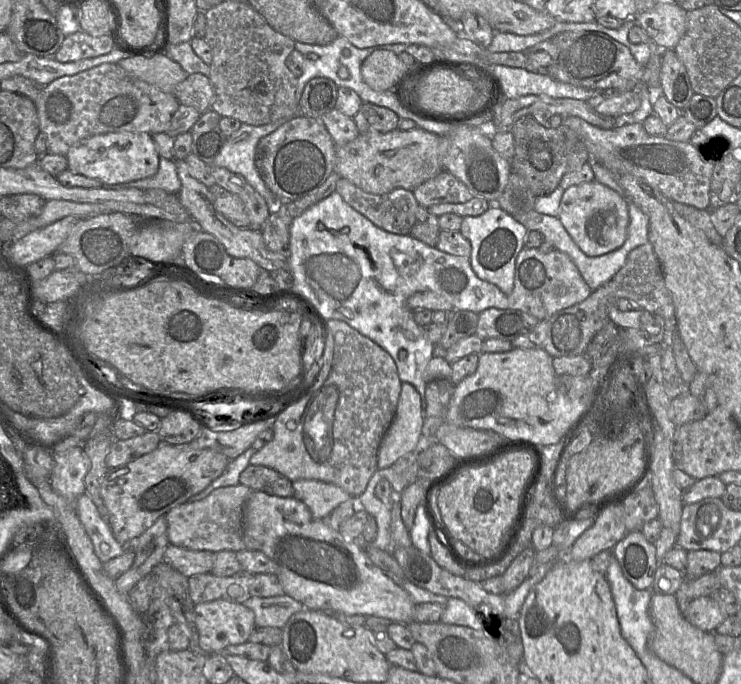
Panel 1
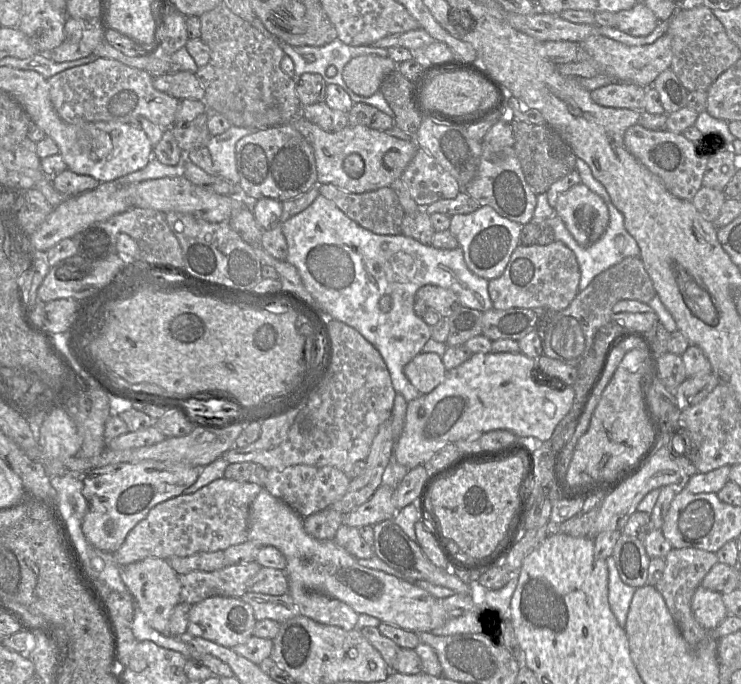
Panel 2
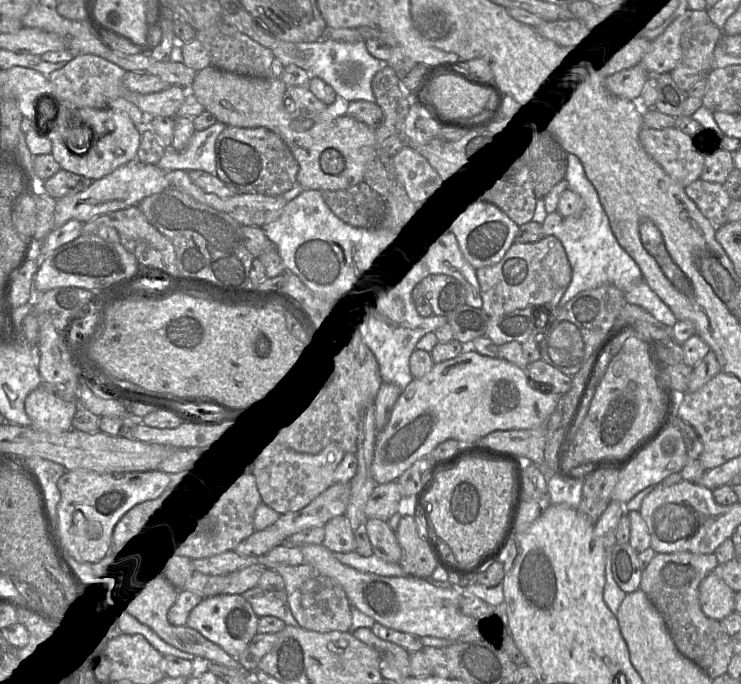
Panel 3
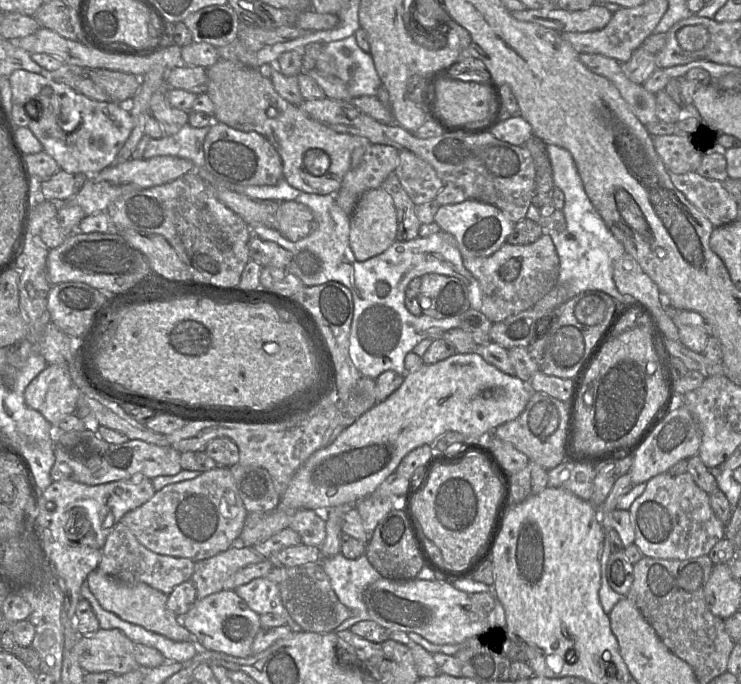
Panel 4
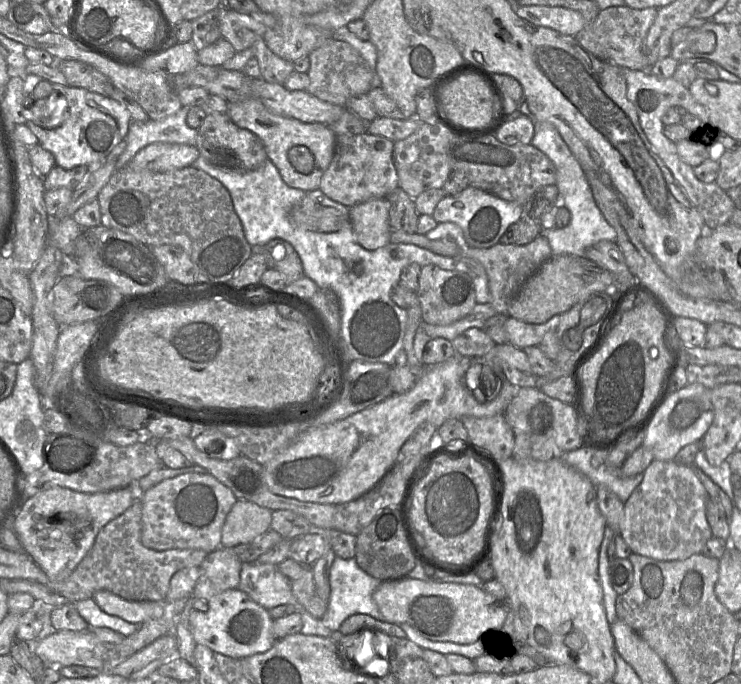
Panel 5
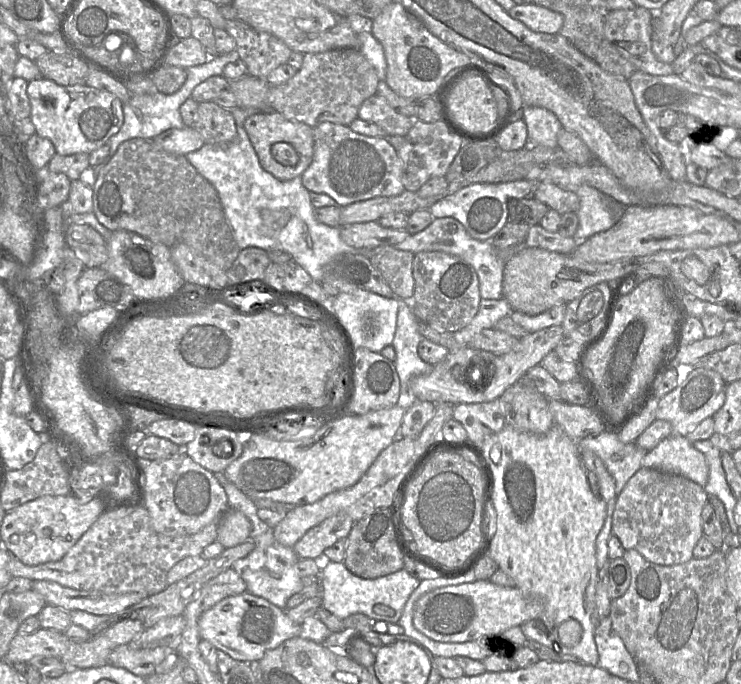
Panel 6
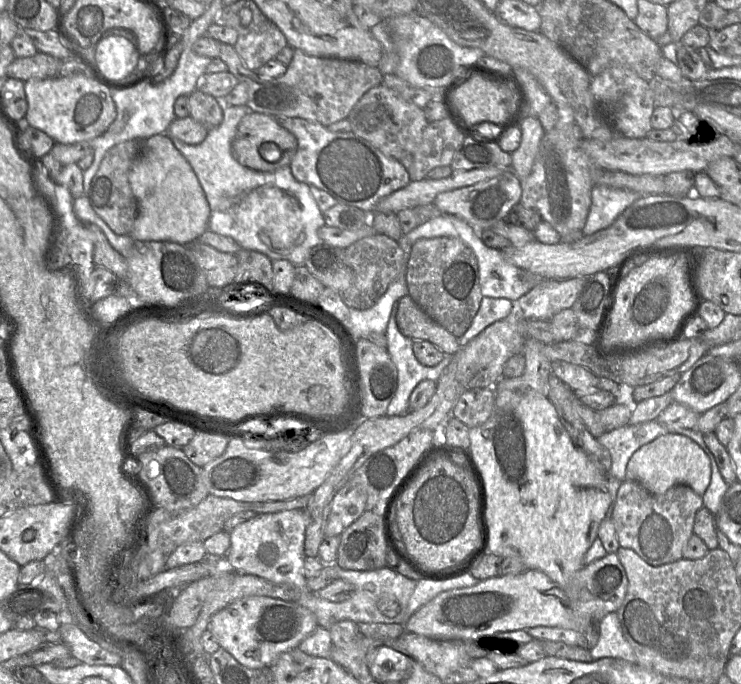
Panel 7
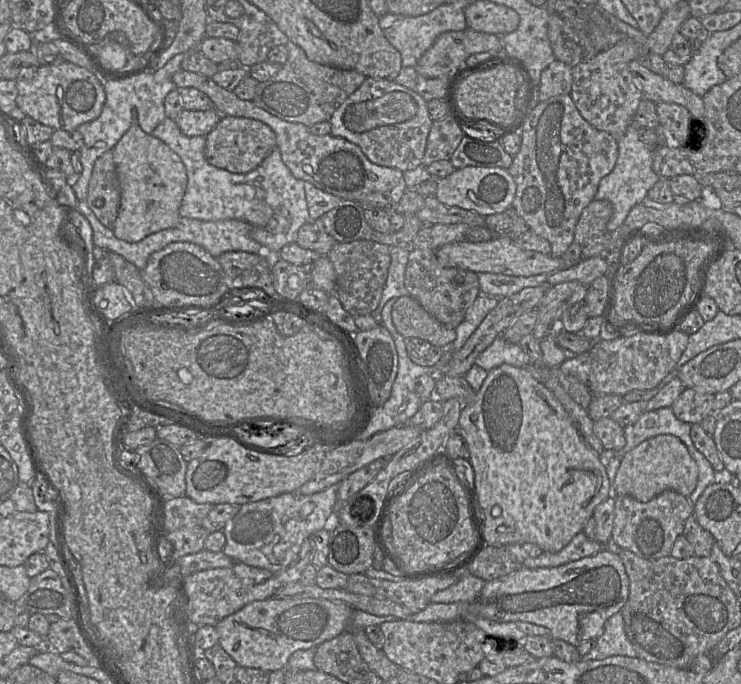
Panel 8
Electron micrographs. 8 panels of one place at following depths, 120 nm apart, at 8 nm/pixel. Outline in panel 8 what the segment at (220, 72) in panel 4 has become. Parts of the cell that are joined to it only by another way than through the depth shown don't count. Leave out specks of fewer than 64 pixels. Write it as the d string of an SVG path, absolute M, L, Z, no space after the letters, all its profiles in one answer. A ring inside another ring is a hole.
M222 116L214 129L206 135L205 157L215 167L233 173L248 173L257 168L276 147L276 134L267 124L245 117Z

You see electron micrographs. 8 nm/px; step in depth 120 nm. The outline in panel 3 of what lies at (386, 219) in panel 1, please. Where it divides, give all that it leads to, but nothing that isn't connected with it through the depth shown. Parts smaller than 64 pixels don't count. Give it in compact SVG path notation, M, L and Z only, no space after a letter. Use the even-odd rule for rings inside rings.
M364 181L347 189L321 192L334 214L347 224L366 229L381 227L386 200Z

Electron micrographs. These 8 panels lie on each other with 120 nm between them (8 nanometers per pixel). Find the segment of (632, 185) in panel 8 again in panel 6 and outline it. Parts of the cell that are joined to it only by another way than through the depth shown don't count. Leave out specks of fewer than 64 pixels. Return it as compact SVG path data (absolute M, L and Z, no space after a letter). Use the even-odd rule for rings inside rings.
M588 185L579 187L575 193L579 198L579 208L575 212L578 227L573 236L576 239L586 240L607 231L624 212L625 206Z

